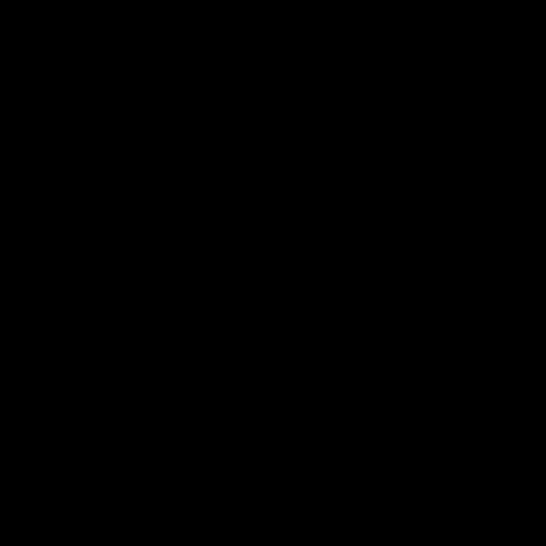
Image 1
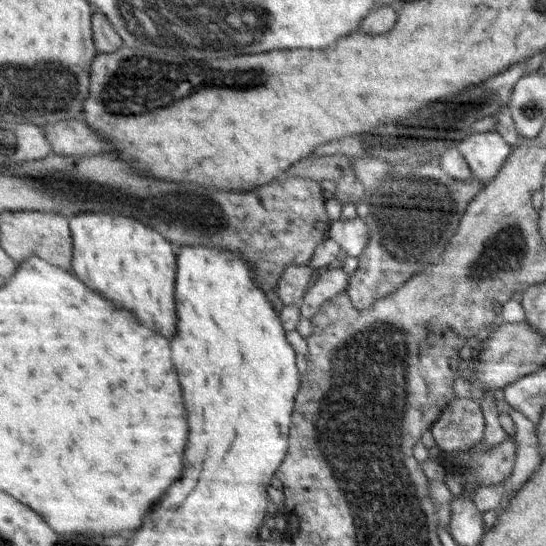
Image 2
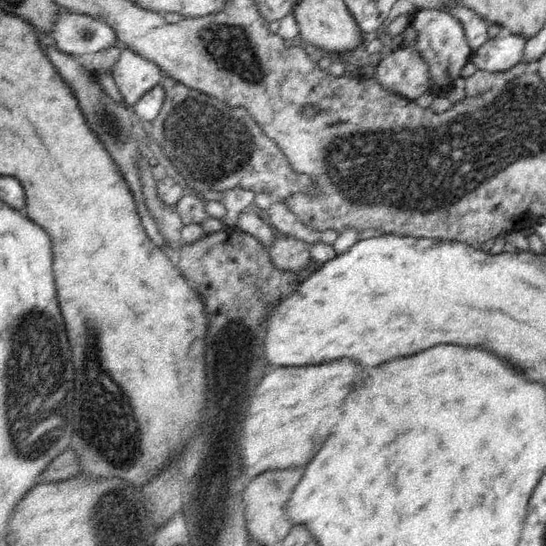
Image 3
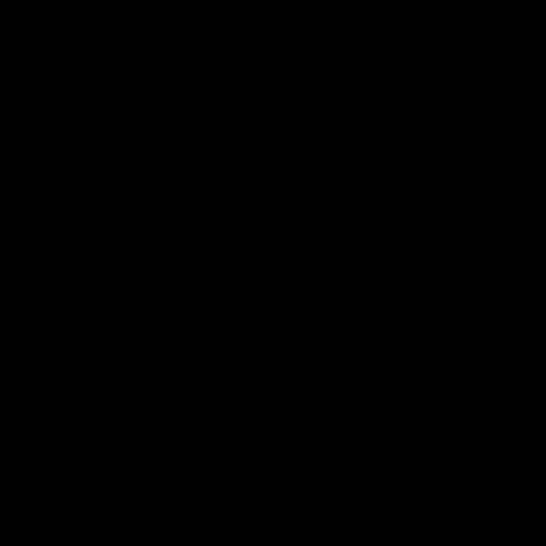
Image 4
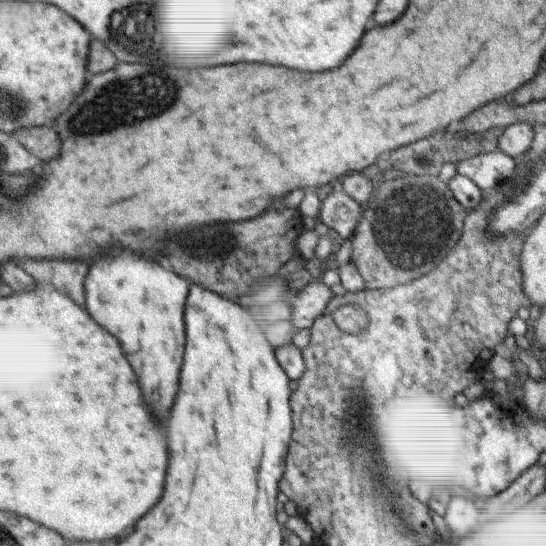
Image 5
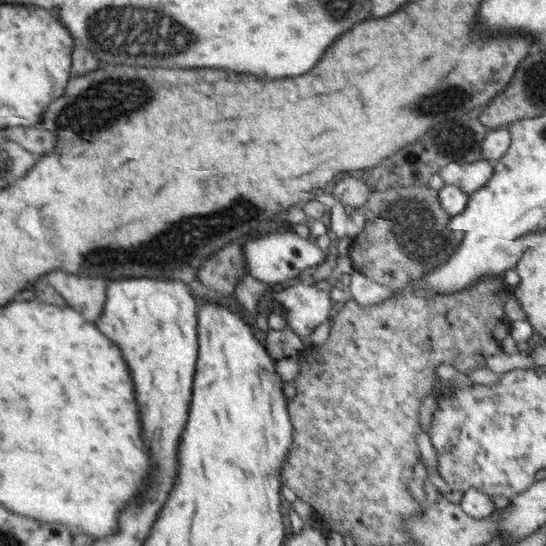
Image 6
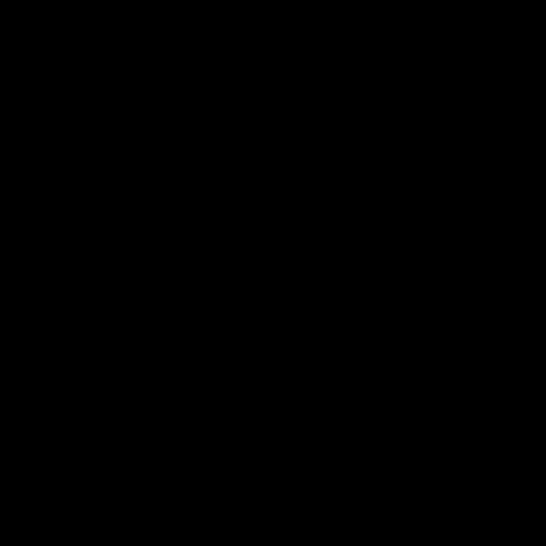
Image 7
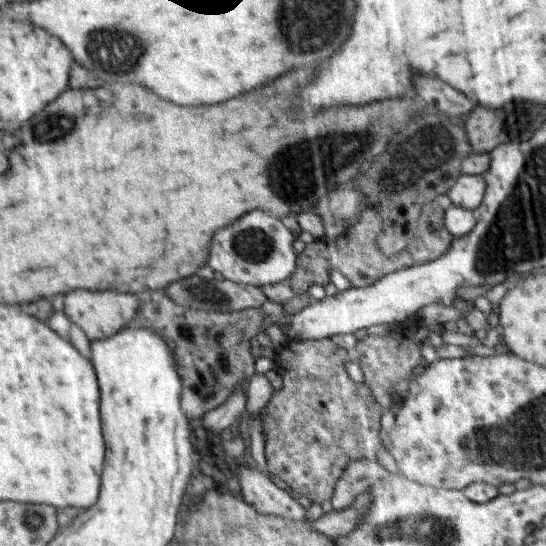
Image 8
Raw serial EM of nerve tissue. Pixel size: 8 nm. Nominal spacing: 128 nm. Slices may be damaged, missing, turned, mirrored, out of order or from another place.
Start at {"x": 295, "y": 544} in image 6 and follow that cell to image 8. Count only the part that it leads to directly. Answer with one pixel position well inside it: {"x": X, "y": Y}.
{"x": 257, "y": 488}

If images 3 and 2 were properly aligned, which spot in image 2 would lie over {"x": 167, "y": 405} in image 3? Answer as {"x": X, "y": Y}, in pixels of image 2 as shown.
{"x": 154, "y": 153}

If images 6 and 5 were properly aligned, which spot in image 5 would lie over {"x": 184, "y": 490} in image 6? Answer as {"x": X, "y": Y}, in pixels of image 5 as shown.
{"x": 175, "y": 488}

